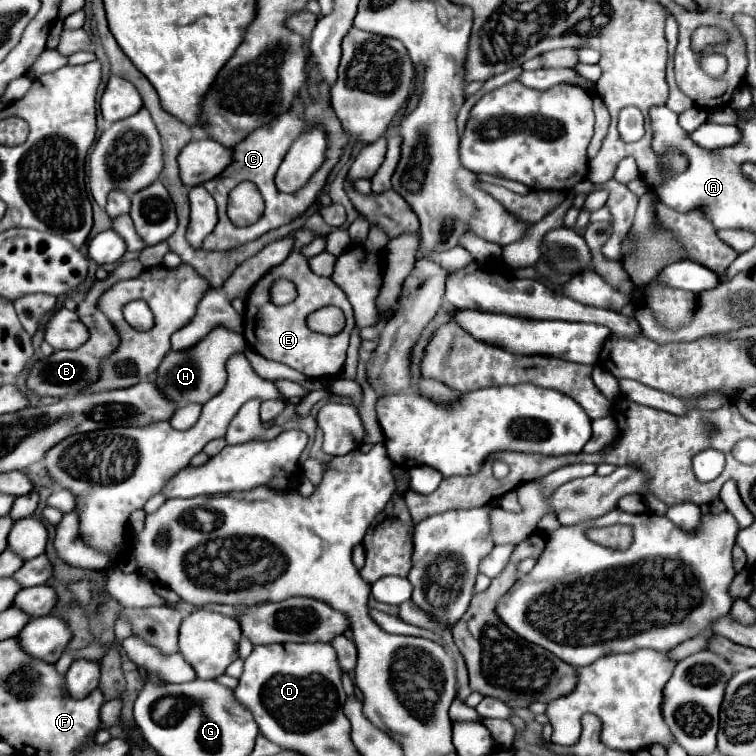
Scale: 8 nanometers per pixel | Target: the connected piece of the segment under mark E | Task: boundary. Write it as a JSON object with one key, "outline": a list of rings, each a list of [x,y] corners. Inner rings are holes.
{"outline":[[[298,229],[298,231],[294,231],[294,237],[296,237],[296,249],[290,253],[288,261],[284,261],[276,269],[270,269],[268,275],[264,275],[252,287],[252,293],[248,293],[248,299],[246,299],[248,305],[244,311],[244,337],[250,343],[250,347],[256,353],[260,353],[262,357],[276,361],[276,363],[284,363],[284,365],[304,373],[306,377],[312,377],[312,379],[336,377],[342,371],[342,363],[346,359],[346,349],[348,349],[348,341],[350,341],[350,331],[354,329],[352,305],[348,303],[342,289],[332,279],[312,273],[308,267],[308,259],[304,259],[300,255],[300,247],[308,245],[314,239],[314,235],[310,231]],[[272,279],[290,279],[296,285],[296,293],[298,293],[296,299],[286,305],[274,305],[270,301]],[[324,305],[336,305],[344,311],[346,327],[342,329],[342,333],[330,337],[330,335],[322,335],[322,333],[308,329],[306,317]]]}

